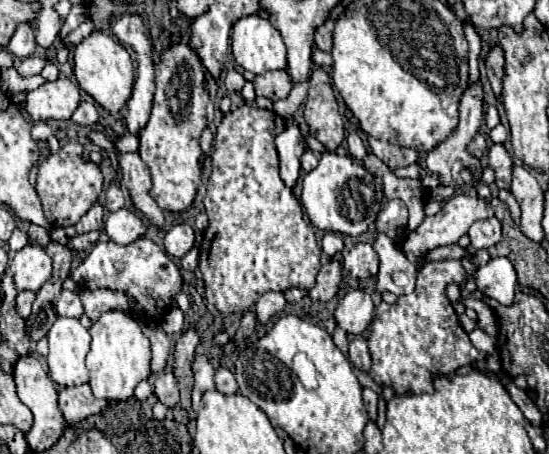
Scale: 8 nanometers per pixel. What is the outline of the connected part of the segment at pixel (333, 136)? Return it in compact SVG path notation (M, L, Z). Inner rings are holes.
M315 68L309 78L309 96L305 102L305 120L311 134L329 150L335 152L345 138L345 122L339 112L331 80L323 68Z

